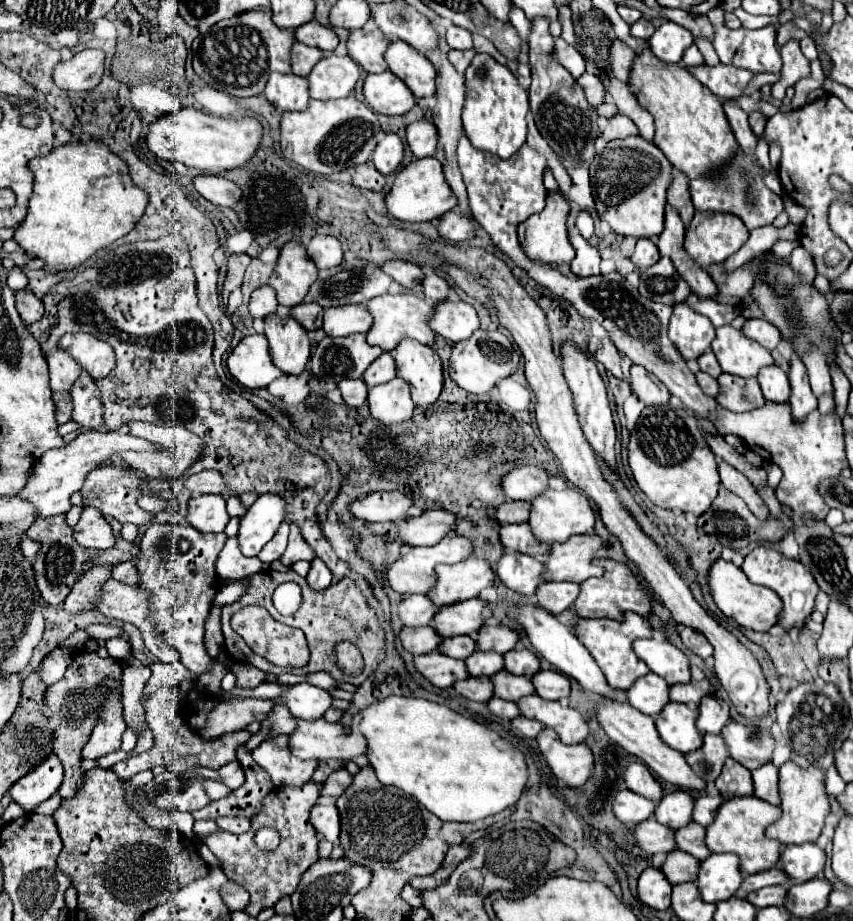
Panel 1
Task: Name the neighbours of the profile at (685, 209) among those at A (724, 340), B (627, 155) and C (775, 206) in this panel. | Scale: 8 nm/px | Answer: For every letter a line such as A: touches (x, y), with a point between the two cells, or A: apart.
A: apart
B: touches (668, 190)
C: touches (690, 196)

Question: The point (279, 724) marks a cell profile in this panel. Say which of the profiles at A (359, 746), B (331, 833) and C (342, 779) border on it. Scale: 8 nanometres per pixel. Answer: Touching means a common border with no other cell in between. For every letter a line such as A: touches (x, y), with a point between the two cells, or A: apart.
A: touches (295, 726)
B: apart
C: apart

